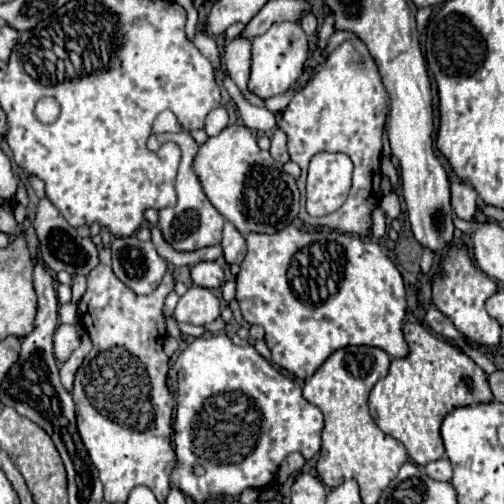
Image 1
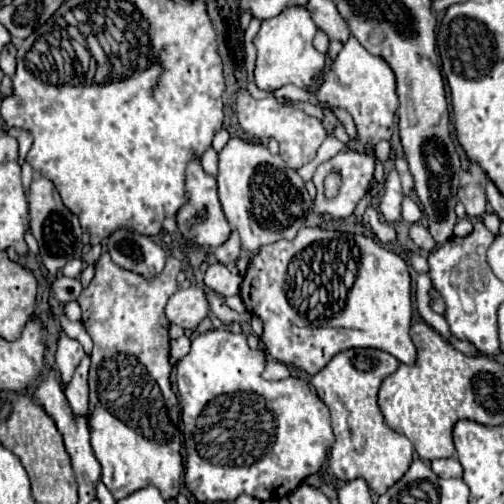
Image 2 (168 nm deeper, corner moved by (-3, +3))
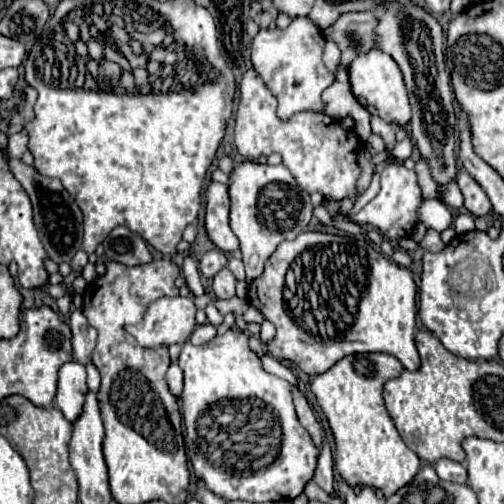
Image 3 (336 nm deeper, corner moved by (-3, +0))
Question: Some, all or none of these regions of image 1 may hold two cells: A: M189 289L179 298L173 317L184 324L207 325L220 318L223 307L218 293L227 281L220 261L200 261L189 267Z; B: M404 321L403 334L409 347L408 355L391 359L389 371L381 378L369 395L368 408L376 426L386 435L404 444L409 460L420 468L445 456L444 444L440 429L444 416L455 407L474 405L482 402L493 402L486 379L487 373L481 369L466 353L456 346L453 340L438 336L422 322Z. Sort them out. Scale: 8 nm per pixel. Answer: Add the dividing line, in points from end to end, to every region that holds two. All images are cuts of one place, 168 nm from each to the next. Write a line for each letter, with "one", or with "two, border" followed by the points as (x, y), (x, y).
A: two, border (190, 283), (192, 282), (217, 291)
B: one

